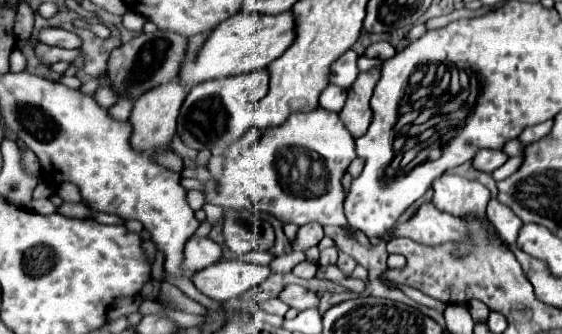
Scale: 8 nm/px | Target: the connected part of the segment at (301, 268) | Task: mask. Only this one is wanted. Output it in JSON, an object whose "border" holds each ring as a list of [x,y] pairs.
{"border":[[[305,260],[296,265],[293,268],[292,273],[299,278],[310,279],[316,275],[317,270],[318,270],[317,265]]]}

